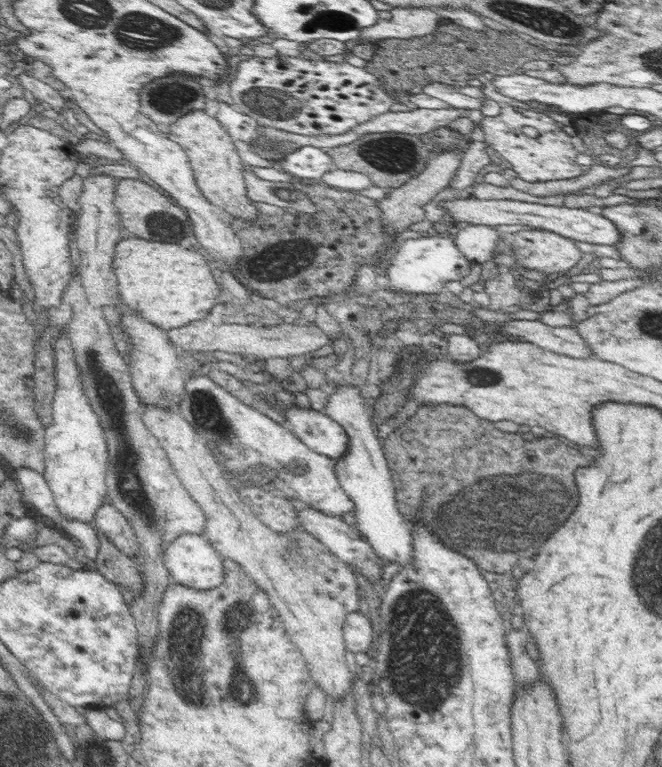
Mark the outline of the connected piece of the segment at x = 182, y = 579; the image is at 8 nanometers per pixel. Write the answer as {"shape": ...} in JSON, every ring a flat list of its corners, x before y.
{"shape":[[182,534,173,540,164,551,165,567,174,582,196,591,208,591,223,582,227,562,215,546,200,534]]}

